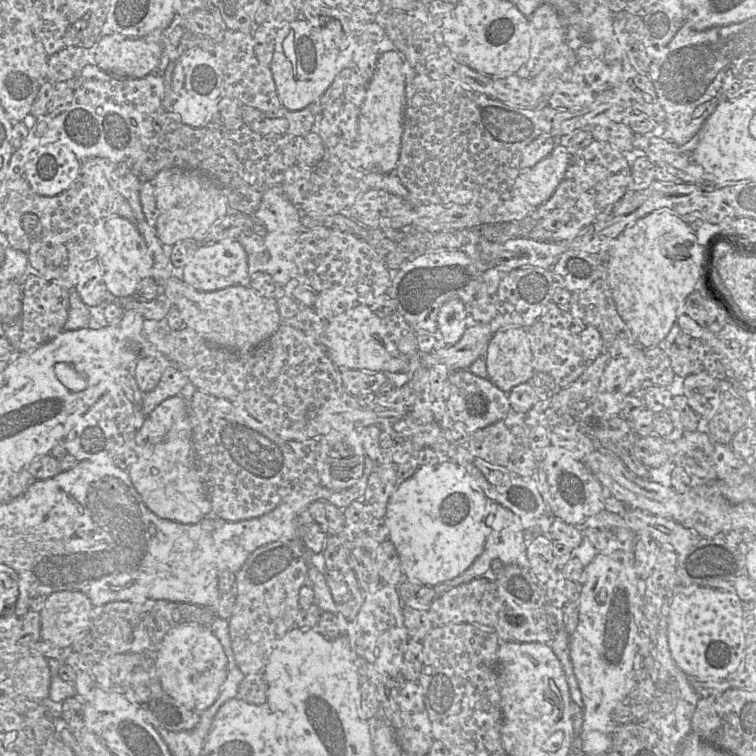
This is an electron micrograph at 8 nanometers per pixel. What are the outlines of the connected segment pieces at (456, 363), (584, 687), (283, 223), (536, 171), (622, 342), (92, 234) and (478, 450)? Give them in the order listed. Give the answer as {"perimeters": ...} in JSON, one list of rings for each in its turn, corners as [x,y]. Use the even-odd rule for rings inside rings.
{"perimeters":[[[[470,324],[456,344],[443,350],[420,354],[420,365],[424,368],[443,365],[449,371],[467,369],[477,358],[485,356],[492,336],[487,326]]],[[[598,552],[595,558],[584,567],[584,572],[582,576],[581,582],[581,594],[578,602],[578,625],[575,631],[569,635],[569,651],[570,651],[570,659],[573,666],[573,671],[579,685],[579,689],[581,691],[582,700],[583,700],[583,722],[581,731],[578,739],[580,739],[580,749],[587,754],[602,754],[606,752],[611,746],[611,735],[615,730],[616,726],[619,724],[615,724],[611,719],[611,714],[613,709],[616,707],[618,703],[625,703],[627,700],[626,695],[626,680],[629,673],[633,670],[633,660],[635,656],[635,639],[636,633],[639,628],[643,628],[643,597],[640,596],[638,592],[638,583],[639,577],[637,576],[634,569],[634,557],[633,562],[629,563],[629,557],[625,553],[603,553]]],[[[282,185],[265,187],[262,192],[261,204],[253,215],[253,219],[266,229],[266,235],[263,237],[263,240],[265,249],[269,253],[269,259],[267,262],[259,262],[257,257],[255,257],[255,273],[268,273],[277,286],[284,286],[291,279],[290,261],[292,261],[292,247],[305,230],[301,224],[302,214],[299,207],[292,204],[287,198]]],[[[564,139],[557,140],[552,152],[533,167],[522,170],[514,183],[514,195],[521,196],[533,208],[541,206],[553,195],[569,166],[571,155],[563,145]]],[[[606,274],[599,277],[587,289],[571,293],[569,312],[580,319],[586,327],[592,326],[599,330],[602,337],[602,354],[612,359],[627,357],[638,349],[644,349],[639,345],[632,331],[618,313],[610,293]]],[[[100,157],[83,160],[78,179],[70,188],[56,196],[37,194],[23,176],[11,184],[6,202],[2,207],[7,215],[6,235],[10,246],[27,253],[30,274],[45,278],[67,289],[73,289],[79,281],[83,268],[92,259],[98,259],[100,229],[105,220],[111,216],[121,216],[132,222],[141,233],[153,261],[152,277],[158,285],[164,287],[166,280],[175,274],[175,269],[165,253],[165,247],[160,243],[156,235],[156,230],[149,226],[143,213],[140,202],[142,182],[143,180],[131,170],[129,165],[115,163]],[[26,213],[37,215],[42,223],[42,234],[40,239],[36,241],[31,241],[22,226],[22,216]]],[[[498,421],[470,433],[467,449],[489,465],[506,467],[513,452],[513,435],[504,421]]]]}

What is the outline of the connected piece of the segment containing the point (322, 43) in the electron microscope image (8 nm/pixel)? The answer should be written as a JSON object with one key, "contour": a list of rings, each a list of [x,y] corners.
{"contour":[[[300,18],[276,30],[275,48],[269,65],[282,107],[300,111],[314,104],[336,77],[339,49],[334,42]]]}

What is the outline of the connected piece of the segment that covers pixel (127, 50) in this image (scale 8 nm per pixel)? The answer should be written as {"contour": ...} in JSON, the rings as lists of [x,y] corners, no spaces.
{"contour":[[[103,35],[95,45],[94,63],[120,78],[140,79],[157,70],[162,54],[162,37],[127,38]]]}

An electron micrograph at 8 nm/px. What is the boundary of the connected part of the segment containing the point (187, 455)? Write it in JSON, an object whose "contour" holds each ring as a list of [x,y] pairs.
{"contour":[[[180,395],[160,403],[135,433],[137,460],[128,470],[129,477],[144,504],[158,517],[183,524],[195,524],[212,514],[211,503],[205,484],[196,466],[192,445],[192,427],[188,403]]]}

